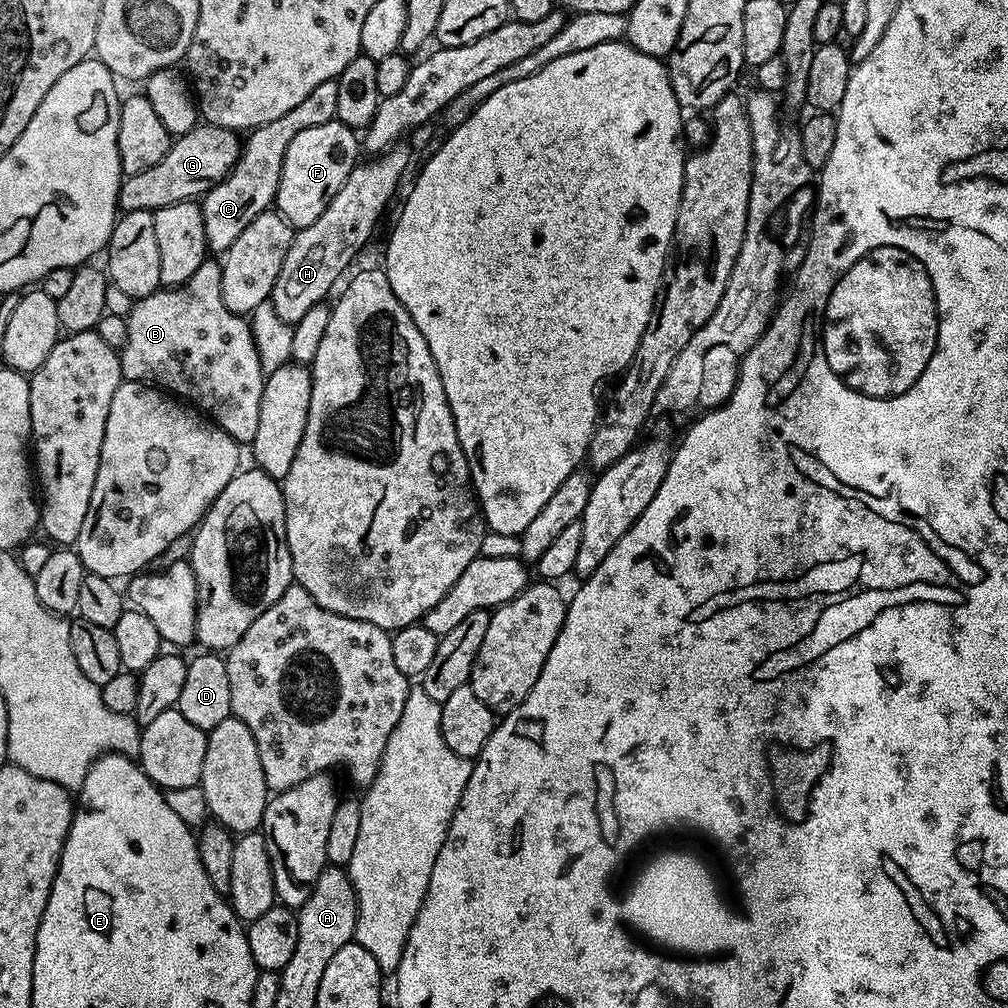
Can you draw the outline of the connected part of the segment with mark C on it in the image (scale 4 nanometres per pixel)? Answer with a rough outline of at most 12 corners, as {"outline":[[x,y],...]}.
{"outline":[[336,80],[251,129],[200,209],[213,253],[273,207],[294,134],[337,119]]}

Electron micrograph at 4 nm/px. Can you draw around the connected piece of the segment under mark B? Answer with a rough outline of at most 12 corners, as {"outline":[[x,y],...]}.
{"outline":[[205,259],[135,301],[124,380],[155,386],[241,446],[266,374],[251,323]]}

